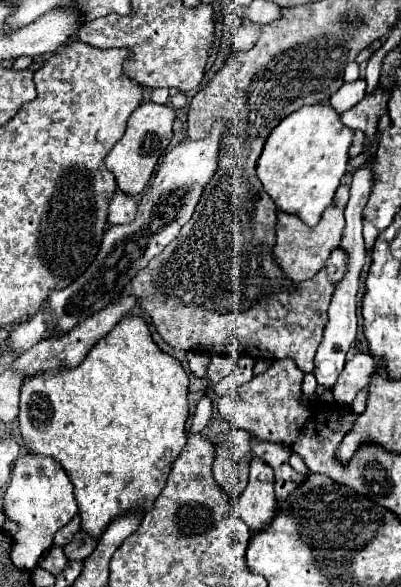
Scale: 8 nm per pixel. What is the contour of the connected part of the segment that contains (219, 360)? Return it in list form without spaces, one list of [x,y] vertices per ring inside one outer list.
[[[214,354],[208,364],[206,380],[212,384],[218,384],[222,378],[230,376],[234,370],[236,370],[236,358],[228,358],[228,354]]]

